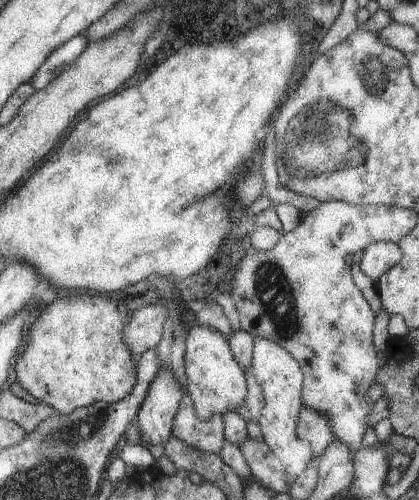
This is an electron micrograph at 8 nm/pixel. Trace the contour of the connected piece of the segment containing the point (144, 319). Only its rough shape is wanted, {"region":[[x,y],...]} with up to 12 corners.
{"region":[[150,304],[133,311],[121,334],[137,364],[159,344],[169,312]]}

